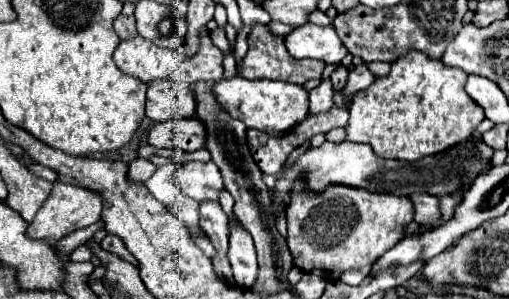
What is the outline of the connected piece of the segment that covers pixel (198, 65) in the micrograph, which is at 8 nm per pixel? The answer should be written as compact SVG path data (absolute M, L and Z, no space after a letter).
M203 28L199 32L199 52L184 58L179 55L178 68L171 74L171 80L195 84L199 80L221 80L223 78L223 50L215 48L211 32Z

